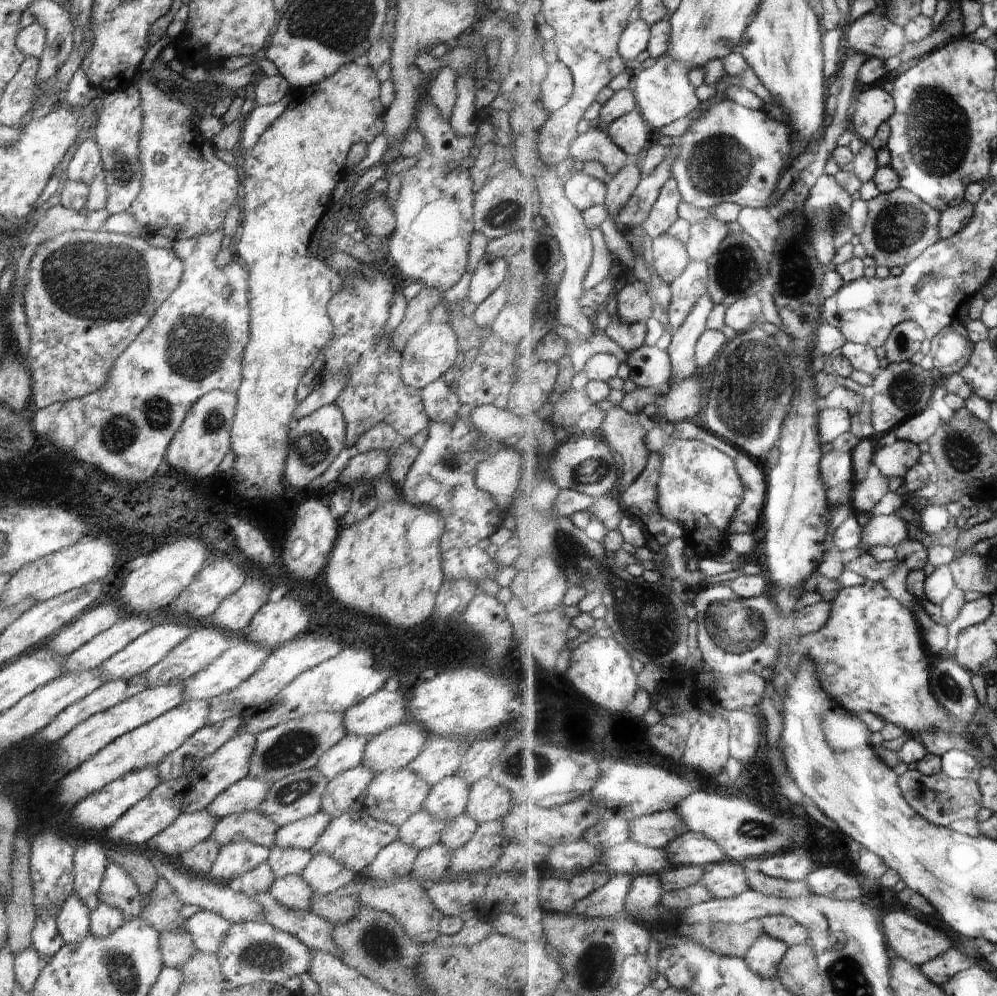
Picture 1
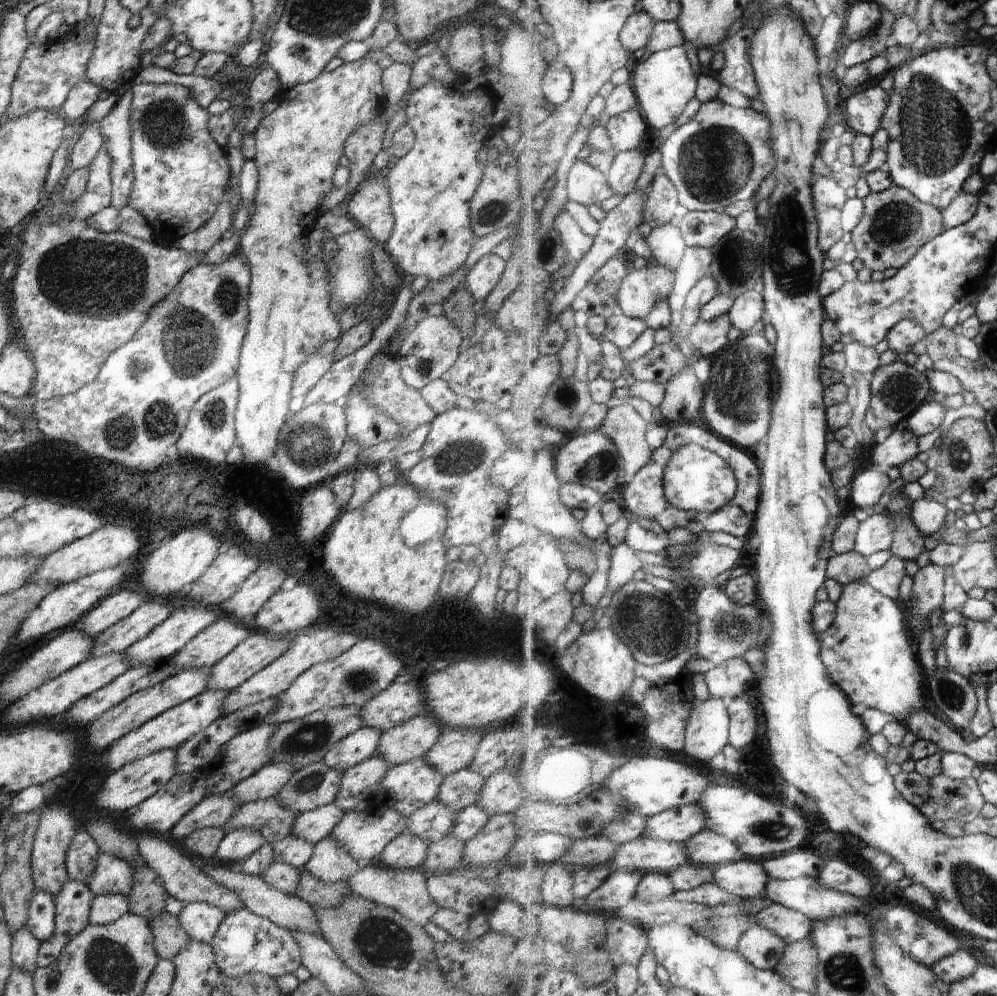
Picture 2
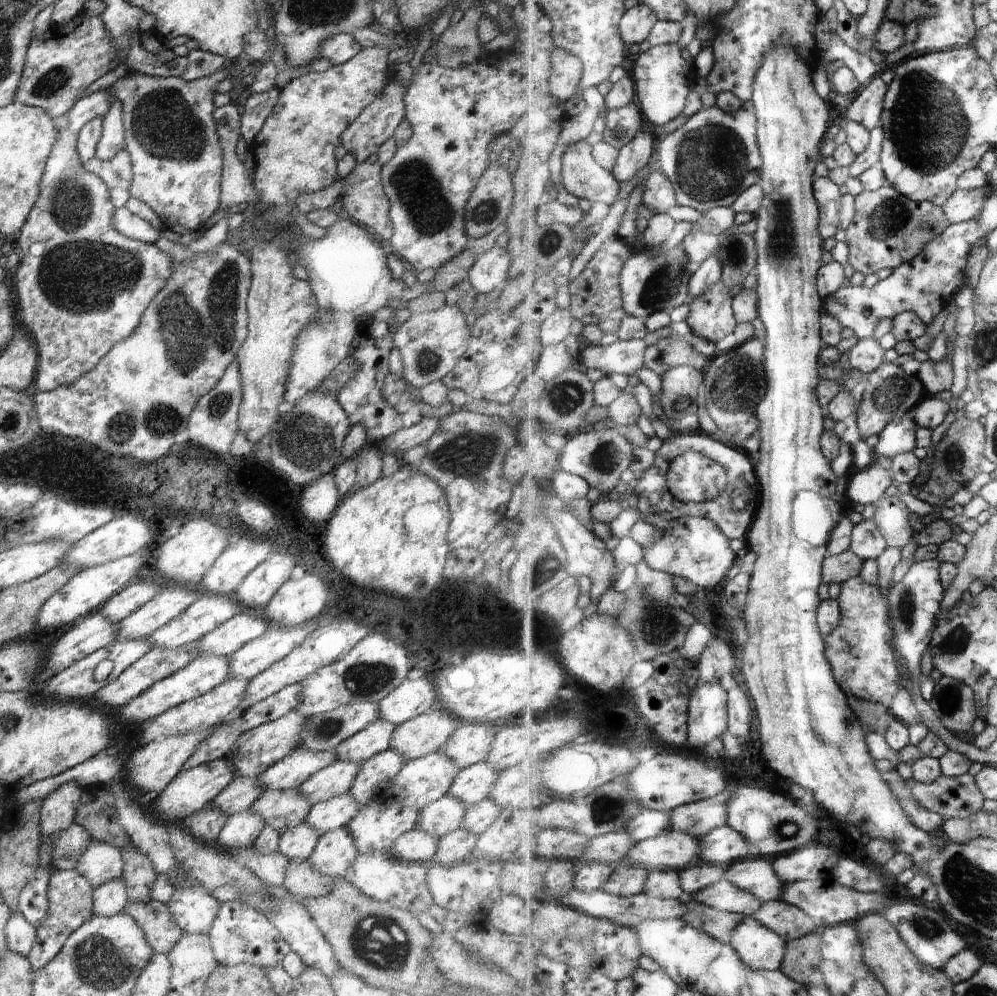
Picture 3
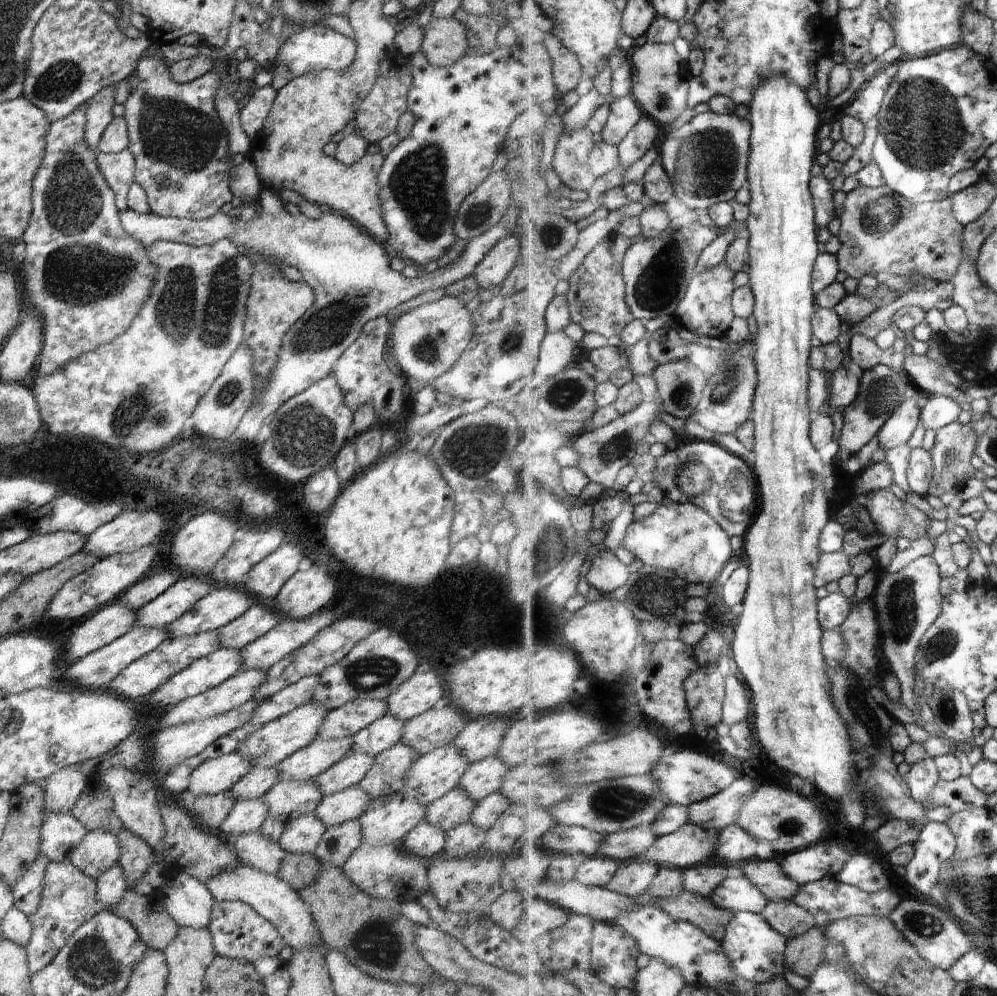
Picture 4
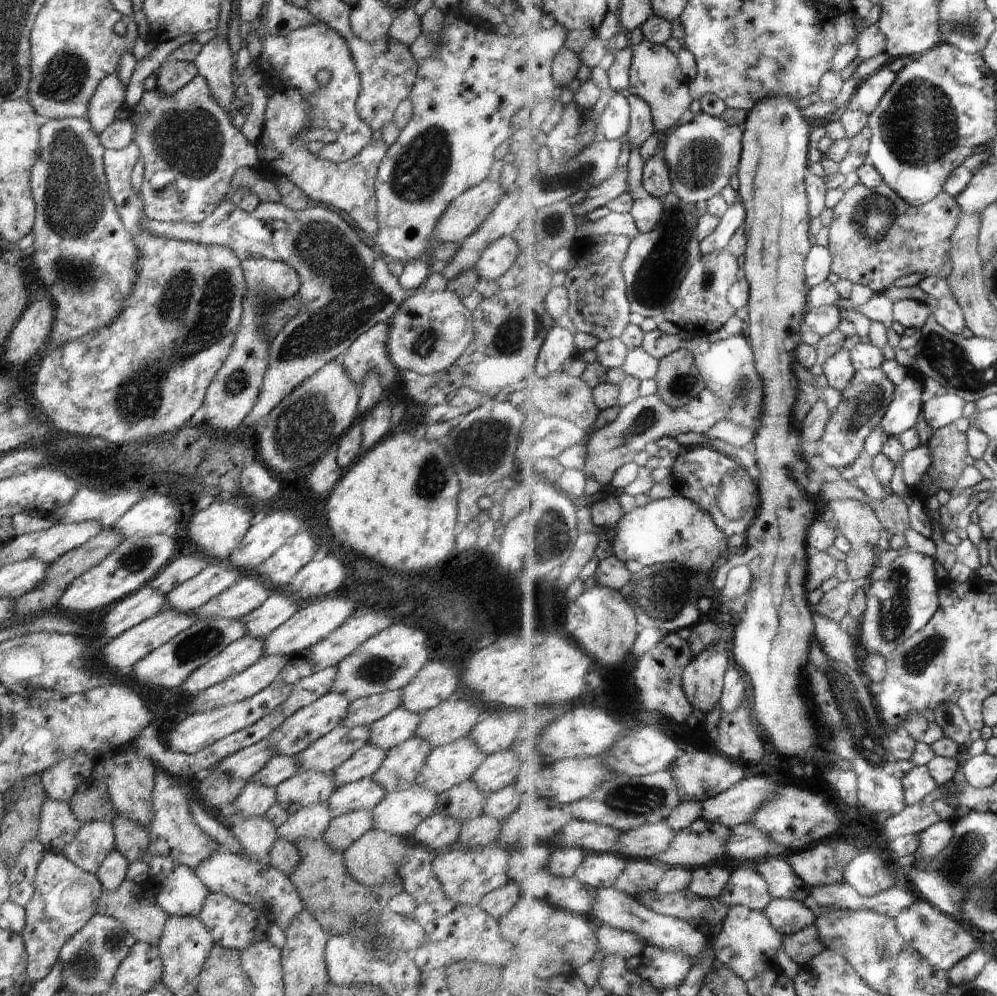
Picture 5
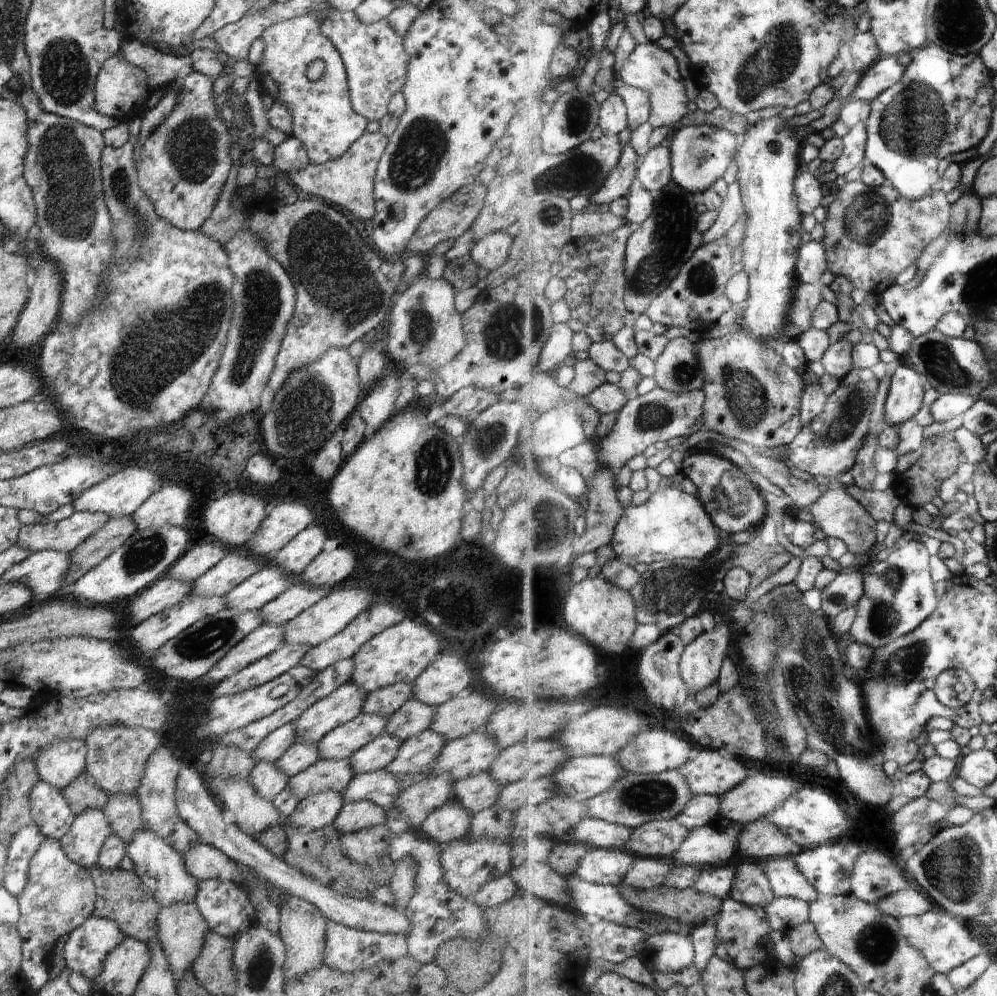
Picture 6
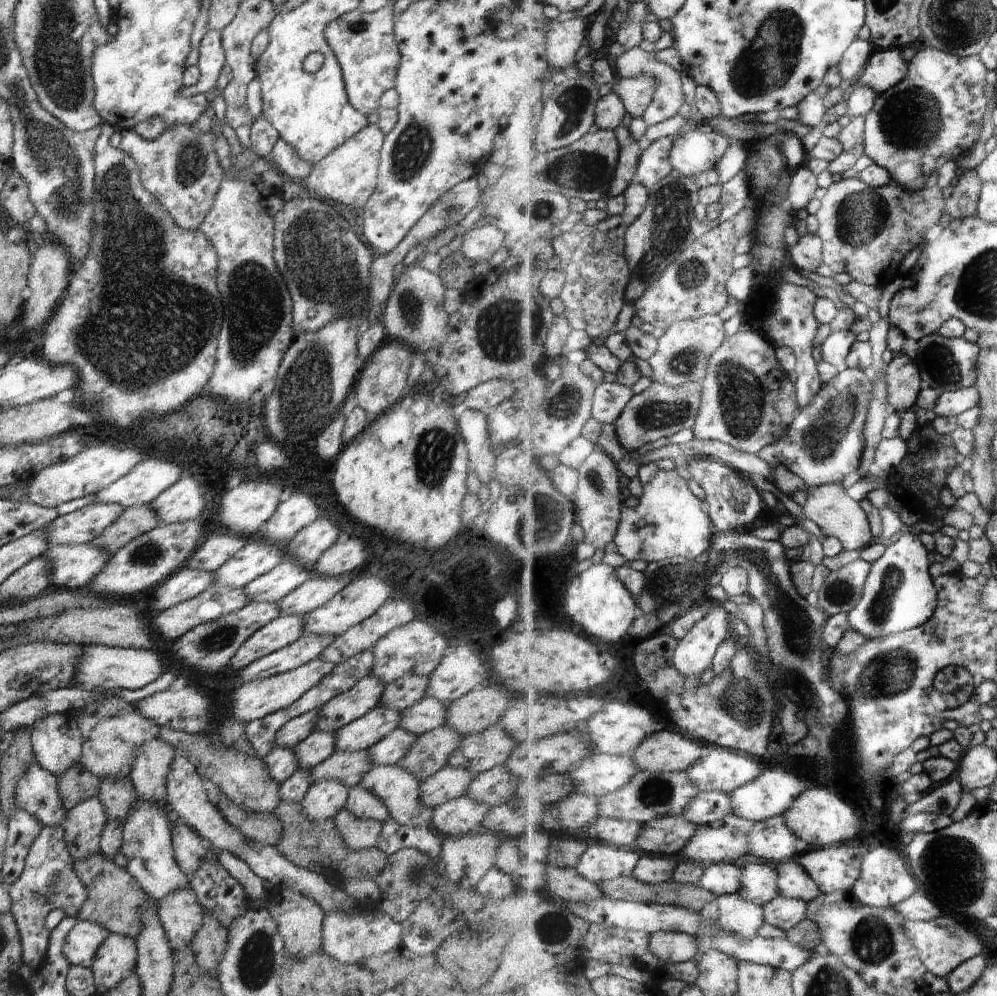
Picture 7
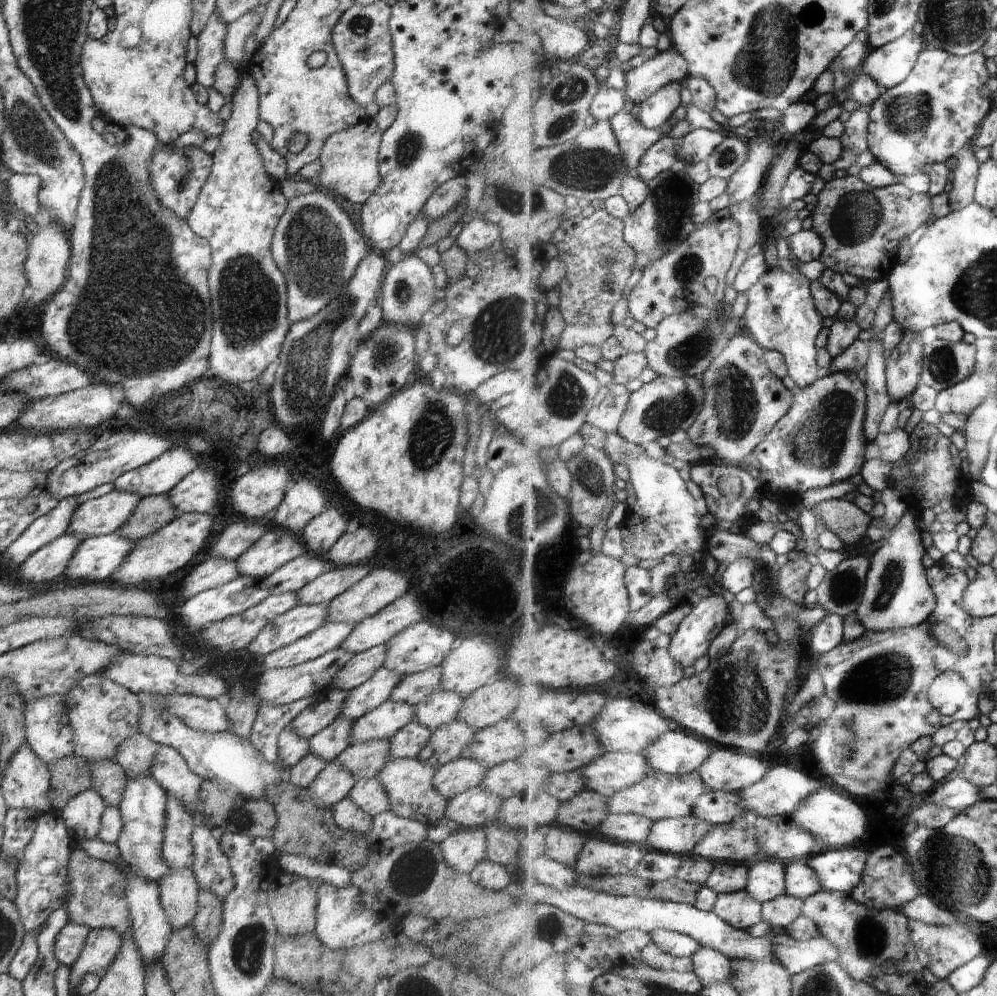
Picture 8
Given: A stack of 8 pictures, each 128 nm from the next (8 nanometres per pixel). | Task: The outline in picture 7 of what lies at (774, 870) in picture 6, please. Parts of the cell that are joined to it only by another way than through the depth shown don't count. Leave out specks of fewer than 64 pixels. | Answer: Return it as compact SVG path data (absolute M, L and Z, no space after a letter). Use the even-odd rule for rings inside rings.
M782 862L778 870L782 874L782 894L792 898L804 898L806 902L812 902L822 894L818 884L802 864Z

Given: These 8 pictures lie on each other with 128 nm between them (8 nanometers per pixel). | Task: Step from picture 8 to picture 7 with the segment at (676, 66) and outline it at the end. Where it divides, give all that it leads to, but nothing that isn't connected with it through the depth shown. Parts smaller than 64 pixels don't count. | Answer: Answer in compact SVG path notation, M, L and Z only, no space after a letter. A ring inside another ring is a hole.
M619 77L613 90L625 100L626 108L629 113L634 114L633 117L642 118L656 96L657 86L655 80L651 78Z

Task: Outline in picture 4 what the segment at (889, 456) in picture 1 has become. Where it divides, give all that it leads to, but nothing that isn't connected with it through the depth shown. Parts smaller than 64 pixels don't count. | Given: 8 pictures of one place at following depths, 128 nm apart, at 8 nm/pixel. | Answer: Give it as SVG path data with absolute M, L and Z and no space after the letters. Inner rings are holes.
M914 396L906 400L902 408L898 408L898 414L894 414L894 418L890 418L886 430L882 430L880 434L880 440L888 448L910 444L918 426L920 426L920 406L918 396Z

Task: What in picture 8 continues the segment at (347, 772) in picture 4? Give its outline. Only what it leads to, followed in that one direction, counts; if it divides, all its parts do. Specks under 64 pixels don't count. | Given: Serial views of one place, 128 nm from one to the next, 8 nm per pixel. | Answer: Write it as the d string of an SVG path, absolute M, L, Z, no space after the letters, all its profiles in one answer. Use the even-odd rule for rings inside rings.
M416 721L409 722L389 739L389 758L414 759L418 751L426 746L432 731Z

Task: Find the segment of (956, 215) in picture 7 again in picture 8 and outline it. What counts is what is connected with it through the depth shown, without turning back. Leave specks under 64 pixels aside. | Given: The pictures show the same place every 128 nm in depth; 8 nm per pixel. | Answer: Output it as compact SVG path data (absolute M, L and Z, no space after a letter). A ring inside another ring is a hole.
M971 144L957 154L957 167L953 173L949 202L952 210L961 209L975 202L981 164L972 152Z

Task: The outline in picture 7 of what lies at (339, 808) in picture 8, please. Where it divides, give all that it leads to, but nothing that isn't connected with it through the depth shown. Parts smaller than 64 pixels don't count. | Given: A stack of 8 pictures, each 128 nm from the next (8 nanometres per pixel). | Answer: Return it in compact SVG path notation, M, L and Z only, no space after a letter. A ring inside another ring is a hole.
M344 808L332 819L348 849L353 851L369 850L369 848L377 846L382 832L381 823L373 820L356 819Z

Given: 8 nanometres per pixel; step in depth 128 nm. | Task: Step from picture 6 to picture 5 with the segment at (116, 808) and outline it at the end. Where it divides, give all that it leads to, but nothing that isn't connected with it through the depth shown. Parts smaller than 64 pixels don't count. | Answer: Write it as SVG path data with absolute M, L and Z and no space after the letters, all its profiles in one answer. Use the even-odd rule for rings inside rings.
M118 812L112 827L115 834L115 849L124 856L128 864L140 861L143 855L147 854L150 839L146 828L133 823Z

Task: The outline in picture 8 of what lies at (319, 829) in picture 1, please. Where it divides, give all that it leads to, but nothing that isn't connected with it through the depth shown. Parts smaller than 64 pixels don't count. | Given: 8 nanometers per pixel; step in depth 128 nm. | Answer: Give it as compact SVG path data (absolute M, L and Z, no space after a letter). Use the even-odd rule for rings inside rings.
M392 759L375 774L376 780L385 788L391 811L399 817L424 824L440 821L445 816L447 798L433 786L432 777L436 769L418 759Z

